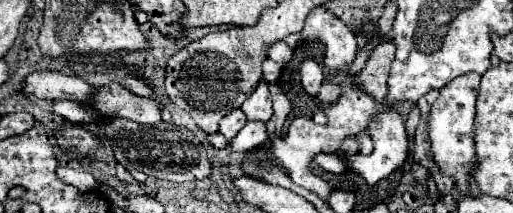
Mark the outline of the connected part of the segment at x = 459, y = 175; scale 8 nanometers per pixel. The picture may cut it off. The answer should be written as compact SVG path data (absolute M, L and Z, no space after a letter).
M474 72L462 74L454 78L448 86L444 86L428 114L430 126L430 144L434 152L434 164L440 168L444 176L452 176L462 194L468 194L468 178L470 166L474 166L474 110L480 90L480 76Z

